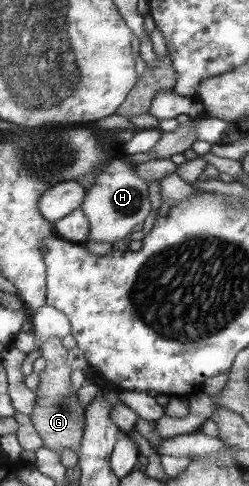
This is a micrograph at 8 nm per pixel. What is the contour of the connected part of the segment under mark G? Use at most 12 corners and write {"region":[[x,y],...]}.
{"region":[[60,338],[40,346],[45,365],[29,421],[42,447],[77,451],[84,411],[70,391]]}

